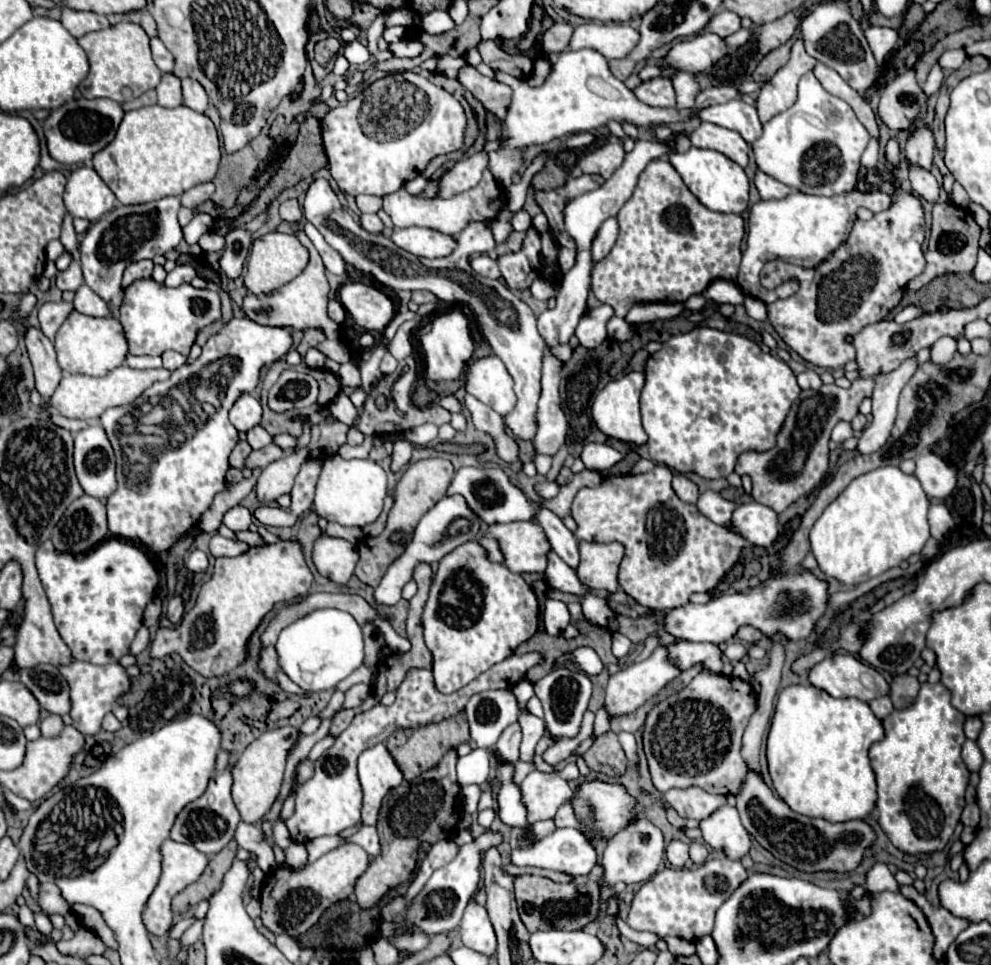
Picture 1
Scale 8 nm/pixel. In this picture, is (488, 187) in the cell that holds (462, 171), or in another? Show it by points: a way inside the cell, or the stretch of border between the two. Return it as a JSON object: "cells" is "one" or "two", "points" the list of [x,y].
{"cells":"two","points":[[437,197],[452,197],[455,193],[465,192],[470,190],[470,188],[474,188],[482,179],[484,170],[487,169]]}

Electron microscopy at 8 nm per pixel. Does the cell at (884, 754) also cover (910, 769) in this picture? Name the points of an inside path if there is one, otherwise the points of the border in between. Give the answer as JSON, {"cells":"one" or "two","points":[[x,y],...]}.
{"cells":"one","points":[[894,764]]}

